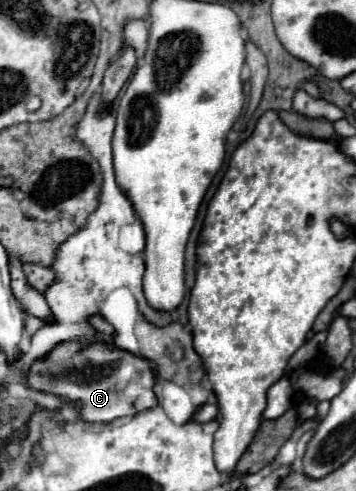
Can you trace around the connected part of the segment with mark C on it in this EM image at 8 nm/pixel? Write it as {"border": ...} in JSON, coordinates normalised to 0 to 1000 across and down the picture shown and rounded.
{"border":[[[169,699],[163,707],[152,707],[140,715],[140,723],[101,731],[73,764],[73,788],[84,788],[90,796],[118,796],[129,804],[152,804],[169,809],[191,821],[202,821],[225,845],[230,857],[242,862],[270,862],[270,866],[298,866],[315,862],[320,853],[331,853],[337,845],[382,845],[404,833],[427,833],[444,825],[444,809],[433,800],[433,784],[438,784],[438,764],[433,764],[433,747],[421,747],[421,739],[410,739],[410,727],[376,723],[365,715],[331,711],[320,703],[303,699]]]}

